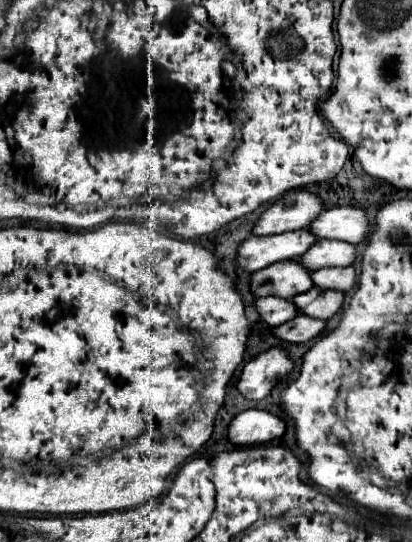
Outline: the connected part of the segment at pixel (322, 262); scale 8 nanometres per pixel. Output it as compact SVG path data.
M319 240L311 250L301 256L301 262L309 270L327 266L351 266L355 262L355 244L337 240Z

